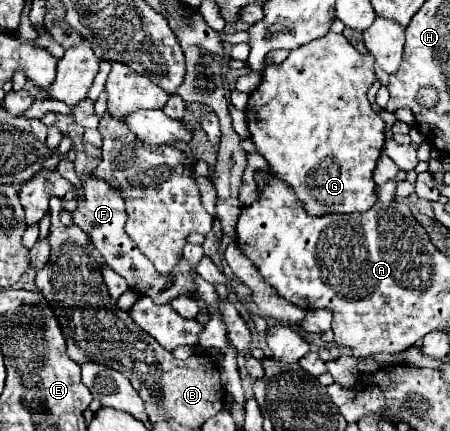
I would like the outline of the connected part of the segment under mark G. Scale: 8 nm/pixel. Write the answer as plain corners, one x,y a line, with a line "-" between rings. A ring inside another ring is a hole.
328,32
326,36
298,48
292,50
290,56
282,62
282,64
266,64
266,70
262,74
262,84
250,94
248,100
248,108
246,108
246,116
248,116
248,130
252,134
252,140
258,148
258,152
270,162
270,174
282,178
284,182
288,182
294,192
298,194
298,198
304,202
306,210
310,210
310,214
330,214
330,212
342,212
342,214
352,214
352,212
366,212
370,206
376,204
376,196
374,196
374,168
376,168
376,160
382,154
382,146
386,140
386,122
372,110
366,92
368,88
376,82
376,70
374,70
376,58
374,54
362,54
358,52
342,34
336,32

